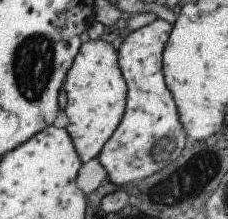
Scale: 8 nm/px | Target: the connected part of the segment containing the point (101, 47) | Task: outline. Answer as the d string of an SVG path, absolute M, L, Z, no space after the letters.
M102 38L81 43L64 78L63 114L67 116L68 122L64 129L83 164L99 154L103 143L111 136L123 114L126 86L118 67L116 50Z

